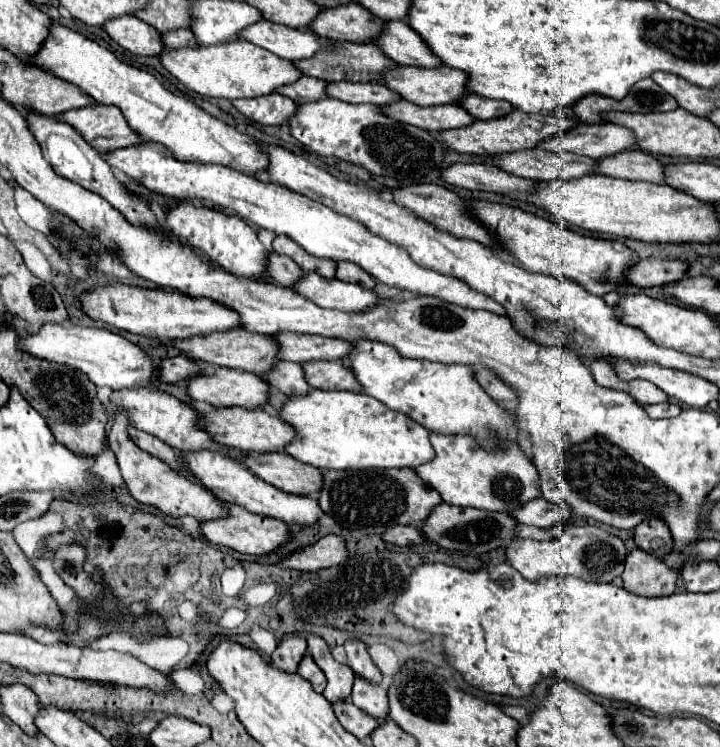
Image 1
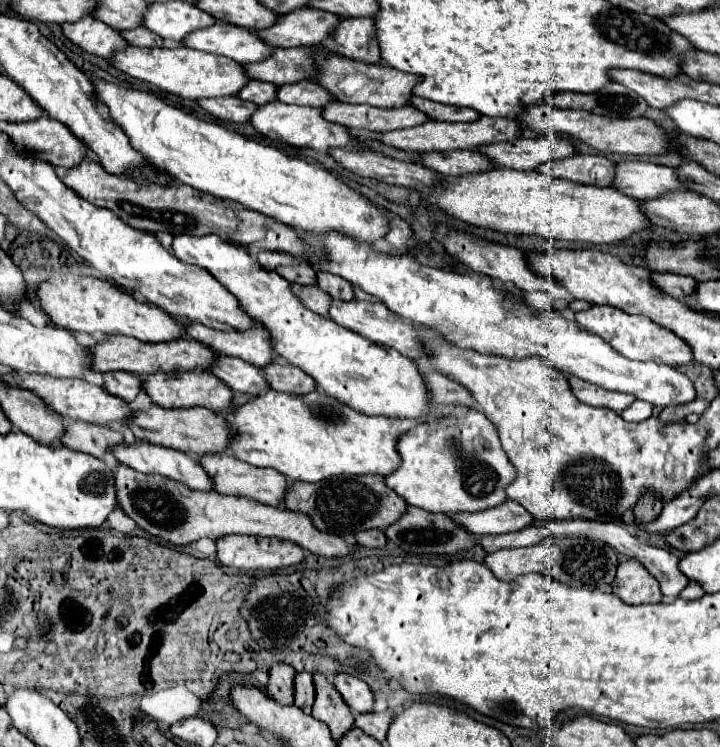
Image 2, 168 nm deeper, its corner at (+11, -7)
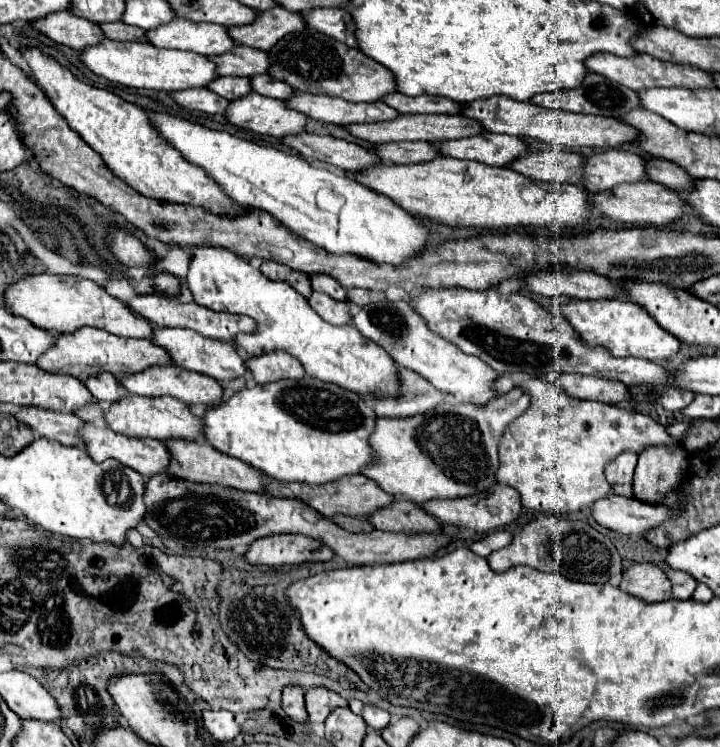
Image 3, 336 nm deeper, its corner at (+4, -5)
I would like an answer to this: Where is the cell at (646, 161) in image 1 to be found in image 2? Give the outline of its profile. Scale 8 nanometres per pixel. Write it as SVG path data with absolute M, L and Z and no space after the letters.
M570 155L564 159L552 159L538 167L540 173L554 179L568 179L584 185L610 187L614 175L614 163L602 155Z

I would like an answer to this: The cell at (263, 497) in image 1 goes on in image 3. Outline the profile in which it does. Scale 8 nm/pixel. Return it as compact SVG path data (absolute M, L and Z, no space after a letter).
M87 423L83 429L81 429L81 435L87 443L87 453L91 455L93 461L105 461L105 459L117 459L119 463L135 469L137 473L141 473L143 477L153 477L157 473L167 473L169 469L169 461L171 461L171 455L169 455L169 449L163 441L157 441L157 439L133 439L133 437L123 437L111 429L99 429L91 423Z

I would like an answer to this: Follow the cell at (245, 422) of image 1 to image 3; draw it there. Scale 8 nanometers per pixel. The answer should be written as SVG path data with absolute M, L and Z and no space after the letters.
M125 395L121 401L109 407L109 411L105 413L105 419L109 421L115 433L121 433L125 437L151 437L163 443L171 439L197 441L199 437L203 437L203 419L197 415L191 415L189 407L183 401L173 397L153 399L153 397L141 397L141 395Z

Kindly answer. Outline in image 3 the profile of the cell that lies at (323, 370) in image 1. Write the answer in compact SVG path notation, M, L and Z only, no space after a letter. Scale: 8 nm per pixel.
M283 351L265 353L247 361L247 367L253 371L253 379L259 385L279 381L279 379L303 379L305 369L299 361Z

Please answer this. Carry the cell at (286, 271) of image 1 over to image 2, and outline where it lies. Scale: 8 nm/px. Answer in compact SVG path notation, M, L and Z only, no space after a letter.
M292 285L292 291L294 295L314 313L322 315L322 317L328 317L328 309L330 309L330 301L328 295L324 295L324 291L320 291L318 287L300 287L300 285Z

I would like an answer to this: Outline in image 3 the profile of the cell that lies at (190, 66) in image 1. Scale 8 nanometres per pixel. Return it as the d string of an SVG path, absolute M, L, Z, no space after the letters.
M101 41L89 49L81 51L81 61L97 75L103 75L109 81L137 87L137 89L163 89L163 91L181 91L193 87L207 87L219 75L215 73L215 63L199 53L183 53L171 49L155 49L151 43L123 43L123 41Z

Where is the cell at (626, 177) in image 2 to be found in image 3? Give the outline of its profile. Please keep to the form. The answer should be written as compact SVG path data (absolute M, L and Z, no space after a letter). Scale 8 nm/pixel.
M609 149L605 153L591 155L585 161L583 185L591 193L603 193L607 189L615 189L615 185L635 181L647 181L647 171L645 159L631 151Z

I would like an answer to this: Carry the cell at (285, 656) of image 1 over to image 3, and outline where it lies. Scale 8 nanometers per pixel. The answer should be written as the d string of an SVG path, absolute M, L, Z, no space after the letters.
M287 685L287 689L283 689L283 709L295 721L307 719L307 709L305 709L303 697L305 697L305 691L299 685Z

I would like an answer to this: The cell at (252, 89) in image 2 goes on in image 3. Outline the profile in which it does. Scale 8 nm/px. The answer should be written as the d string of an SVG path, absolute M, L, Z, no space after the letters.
M219 77L209 85L209 89L229 101L245 97L253 91L249 77Z

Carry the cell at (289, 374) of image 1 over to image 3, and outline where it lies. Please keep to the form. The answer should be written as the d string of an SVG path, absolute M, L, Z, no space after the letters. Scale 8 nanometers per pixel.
M155 329L153 339L157 345L161 345L163 349L169 351L171 359L189 369L189 371L197 371L203 375L209 375L213 379L217 379L219 383L227 383L235 377L247 377L249 369L245 365L245 359L241 355L237 355L237 349L233 343L223 343L223 341L213 341L207 337L201 337L199 333L193 331L185 331L185 329Z

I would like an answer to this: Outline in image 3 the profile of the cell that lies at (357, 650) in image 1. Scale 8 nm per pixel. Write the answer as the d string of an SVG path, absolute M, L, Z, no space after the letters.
M349 699L349 707L351 707L353 713L361 715L365 719L365 723L371 725L371 727L375 727L377 731L381 731L389 723L389 717L391 717L385 709L375 707L375 705L365 705L359 699Z

